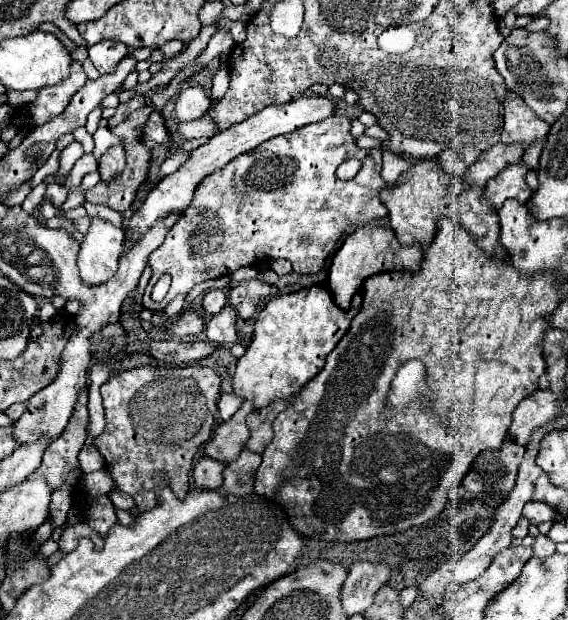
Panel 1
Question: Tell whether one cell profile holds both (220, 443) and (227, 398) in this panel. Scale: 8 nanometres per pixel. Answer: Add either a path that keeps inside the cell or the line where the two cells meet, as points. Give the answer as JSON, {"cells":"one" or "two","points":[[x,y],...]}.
{"cells":"two","points":[[220,421],[229,421],[240,410],[243,400]]}

